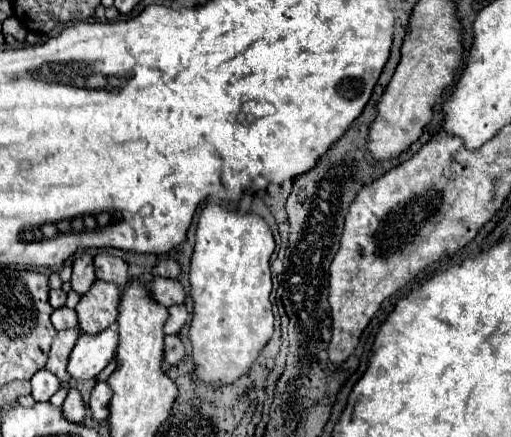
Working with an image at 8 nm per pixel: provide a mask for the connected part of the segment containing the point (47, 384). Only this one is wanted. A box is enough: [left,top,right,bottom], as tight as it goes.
[32,368,60,402]

